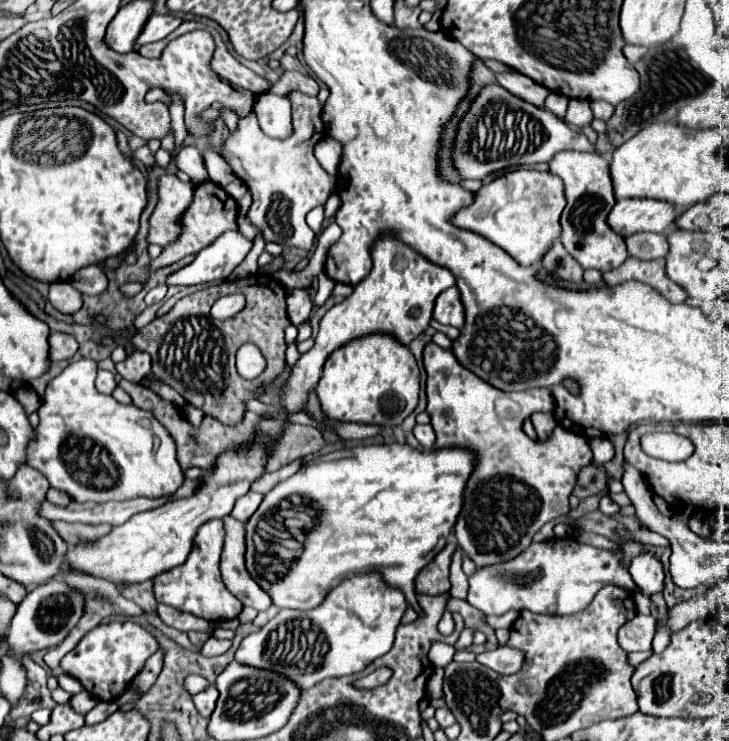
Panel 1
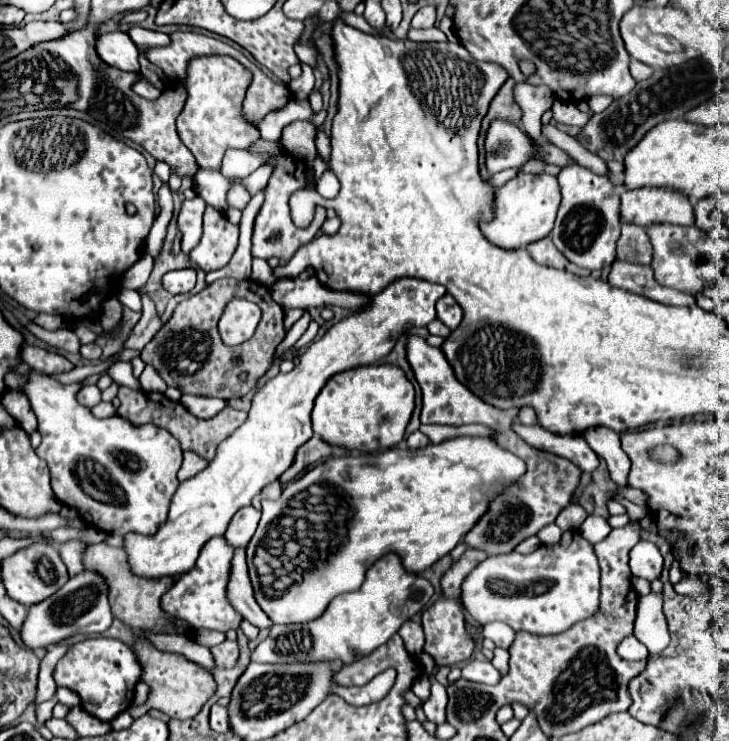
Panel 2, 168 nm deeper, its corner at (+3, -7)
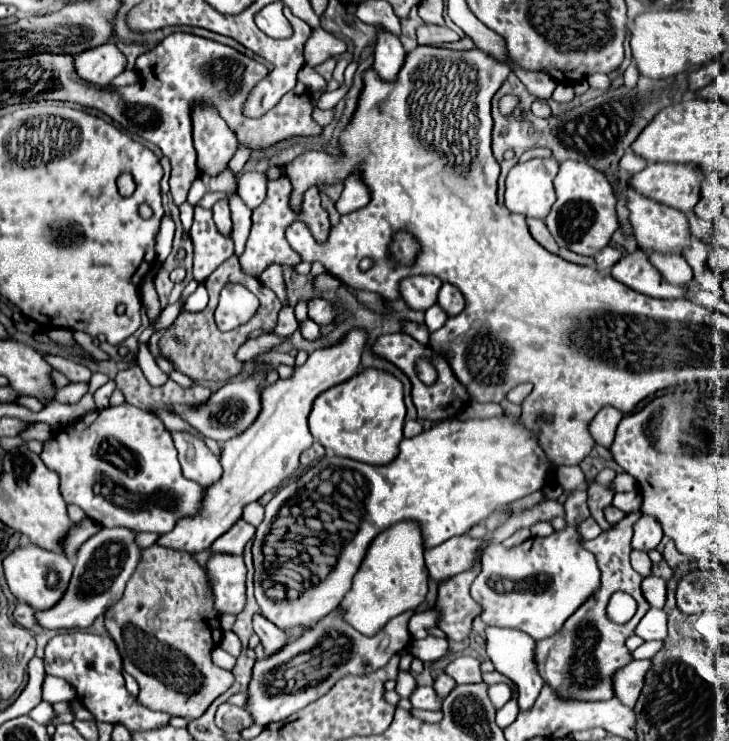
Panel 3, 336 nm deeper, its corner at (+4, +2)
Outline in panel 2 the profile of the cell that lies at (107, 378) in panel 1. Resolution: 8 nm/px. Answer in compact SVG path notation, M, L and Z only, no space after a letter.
M85 385L77 397L83 401L83 405L95 407L97 403L101 403L101 389L97 385Z

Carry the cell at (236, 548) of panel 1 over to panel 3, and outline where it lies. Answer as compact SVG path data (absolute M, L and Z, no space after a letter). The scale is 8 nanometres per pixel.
M260 614L254 616L254 630L264 646L264 656L272 656L288 644L288 636L284 634L284 630L276 628L270 620L264 620Z

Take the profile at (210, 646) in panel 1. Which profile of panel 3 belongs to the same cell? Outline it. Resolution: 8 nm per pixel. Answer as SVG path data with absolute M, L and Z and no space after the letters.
M224 632L224 640L220 642L220 648L226 650L228 654L232 654L234 658L238 658L240 650L242 650L242 644L240 644L240 638L234 632Z

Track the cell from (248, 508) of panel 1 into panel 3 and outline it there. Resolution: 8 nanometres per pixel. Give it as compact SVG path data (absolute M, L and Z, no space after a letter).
M240 520L240 524L234 524L224 536L220 536L210 550L212 552L220 552L220 554L242 554L246 542L254 536L254 528L250 524L246 524L244 520Z

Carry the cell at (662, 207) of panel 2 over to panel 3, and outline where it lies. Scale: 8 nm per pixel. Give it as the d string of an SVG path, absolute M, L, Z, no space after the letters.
M648 164L632 178L632 186L660 204L690 212L700 200L704 176L694 164Z

